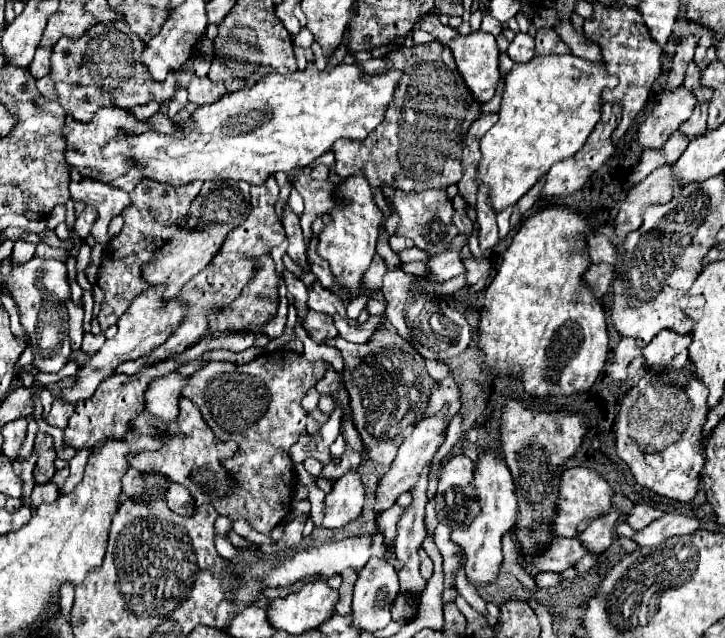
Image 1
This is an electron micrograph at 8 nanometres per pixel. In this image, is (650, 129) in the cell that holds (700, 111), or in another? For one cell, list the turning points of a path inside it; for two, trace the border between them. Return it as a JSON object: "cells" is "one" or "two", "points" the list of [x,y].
{"cells":"two","points":[[678,131],[679,126],[681,126],[681,124],[684,124],[691,117],[691,114],[693,113],[693,110],[695,109],[696,105]]}

